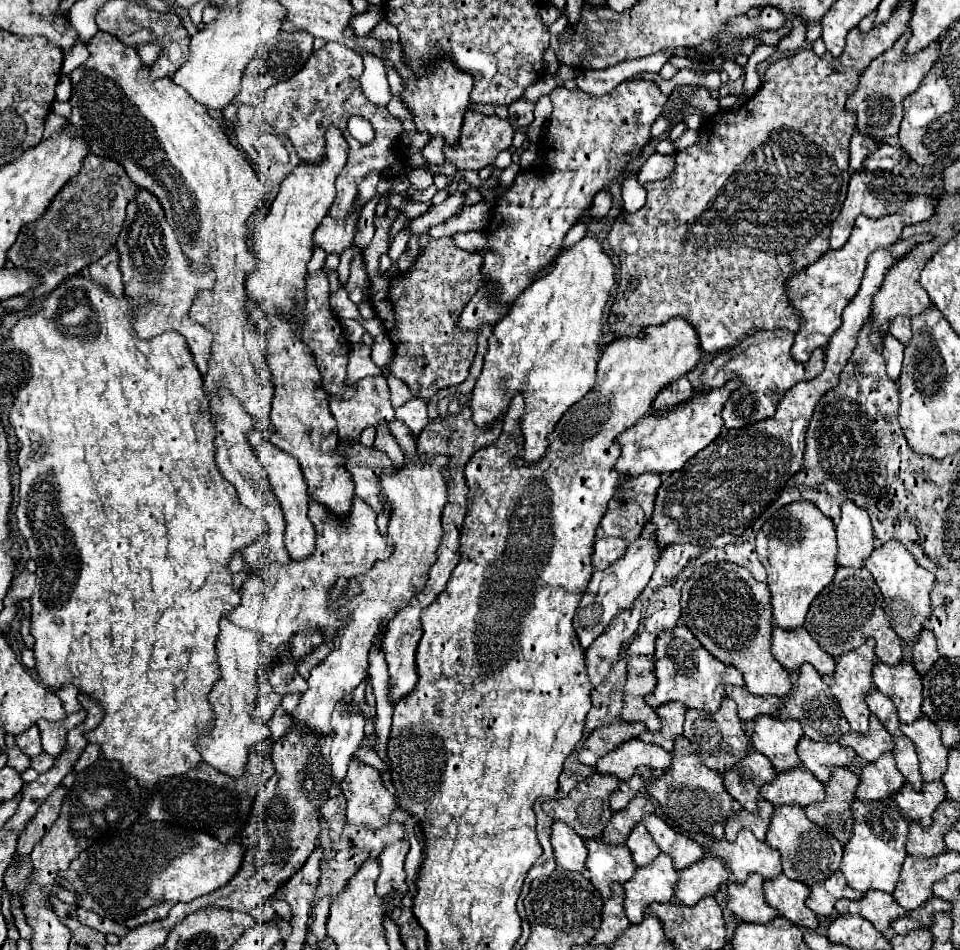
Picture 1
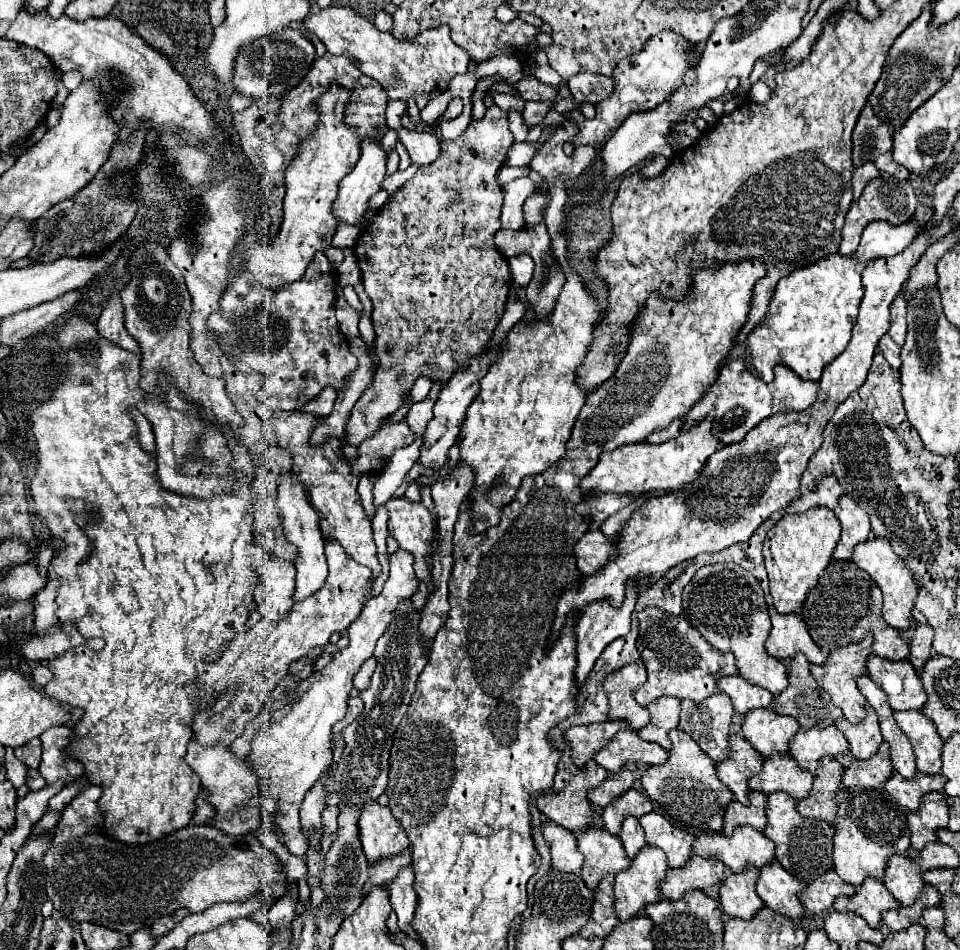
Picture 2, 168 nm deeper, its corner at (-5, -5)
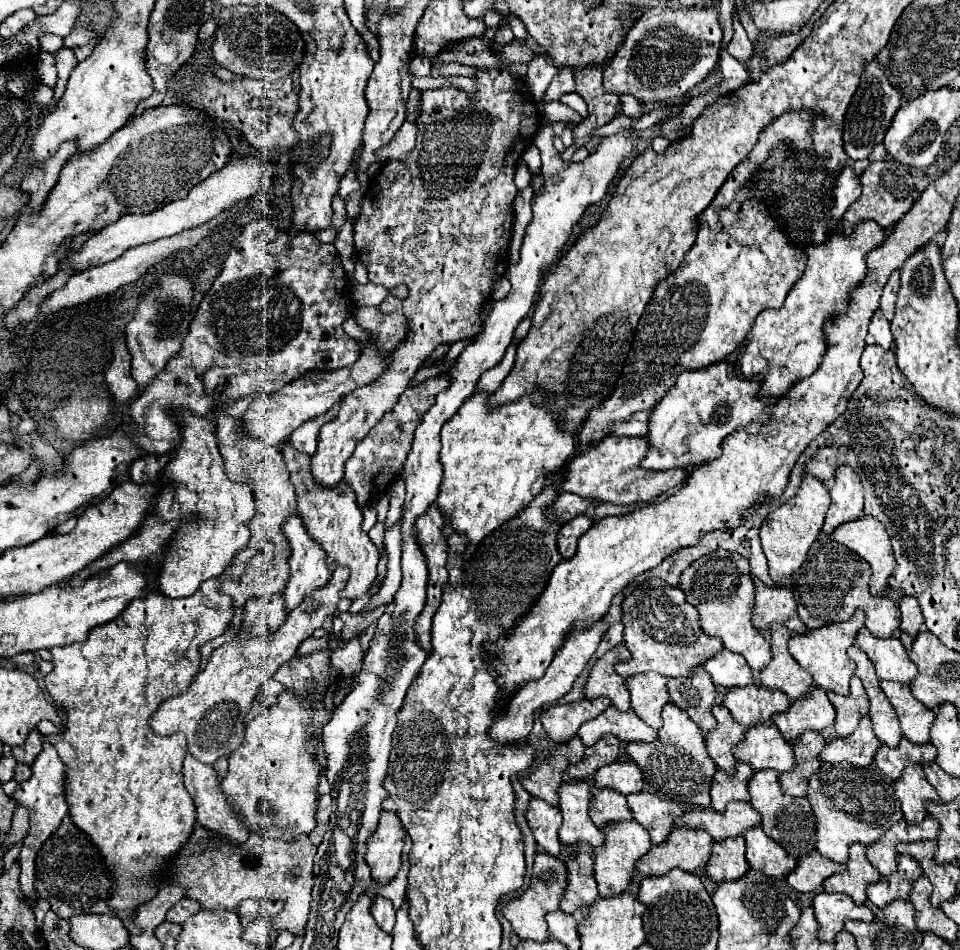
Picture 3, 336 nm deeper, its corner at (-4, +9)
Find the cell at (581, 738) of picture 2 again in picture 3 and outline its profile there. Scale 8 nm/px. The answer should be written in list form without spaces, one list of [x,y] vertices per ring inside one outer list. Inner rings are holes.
[[[598,698],[598,700],[582,700],[576,704],[566,704],[566,706],[552,706],[550,710],[546,710],[540,720],[544,730],[548,732],[548,736],[558,742],[558,744],[566,744],[570,742],[576,734],[578,728],[588,722],[594,720],[596,716],[600,716],[608,706],[612,706],[612,700],[606,698]]]

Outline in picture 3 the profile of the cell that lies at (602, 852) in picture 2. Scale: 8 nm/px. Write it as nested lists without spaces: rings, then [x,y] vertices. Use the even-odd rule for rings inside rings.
[[[584,780],[578,782],[564,782],[558,790],[560,796],[560,812],[562,812],[562,826],[560,826],[560,842],[574,852],[580,842],[588,842],[594,848],[602,848],[606,836],[604,832],[592,822],[590,808],[592,808],[592,794],[590,786]]]

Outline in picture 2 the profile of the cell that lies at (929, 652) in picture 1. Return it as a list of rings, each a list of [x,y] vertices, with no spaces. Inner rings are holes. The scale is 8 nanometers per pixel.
[[[915,624],[913,638],[911,638],[911,652],[909,662],[917,672],[921,672],[923,664],[931,656],[931,642],[933,642],[933,628],[929,624]]]

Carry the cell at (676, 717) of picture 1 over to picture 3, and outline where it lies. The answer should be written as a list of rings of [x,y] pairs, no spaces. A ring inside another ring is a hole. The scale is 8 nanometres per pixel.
[[[646,672],[642,676],[626,678],[628,690],[632,696],[632,710],[652,728],[660,728],[660,712],[670,702],[668,696],[668,678],[656,672]]]

